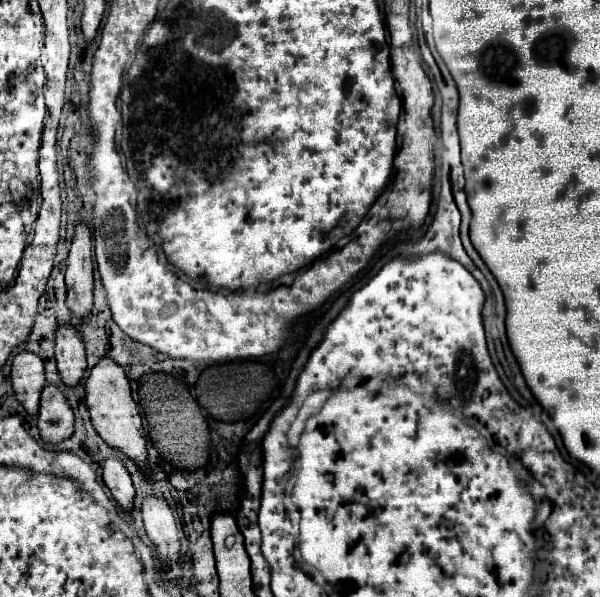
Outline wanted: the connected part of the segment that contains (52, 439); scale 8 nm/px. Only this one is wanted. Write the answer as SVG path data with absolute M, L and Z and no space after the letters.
M47 384L41 392L39 404L39 430L41 438L49 444L59 444L73 434L73 410L65 394L55 384Z

